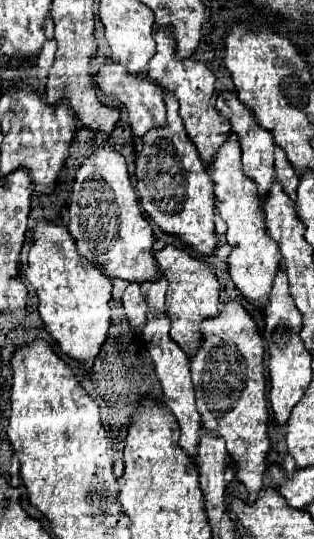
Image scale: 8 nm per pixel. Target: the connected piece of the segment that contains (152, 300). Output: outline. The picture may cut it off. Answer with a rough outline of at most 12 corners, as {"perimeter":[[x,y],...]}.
{"perimeter":[[165,279],[141,285],[149,309],[165,313]]}

